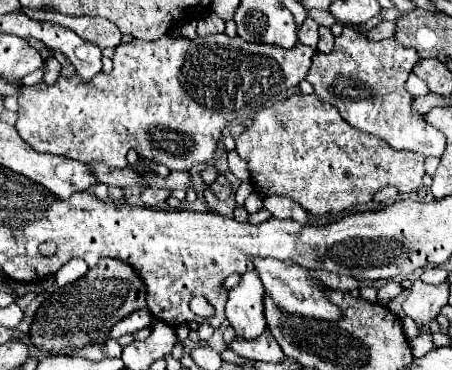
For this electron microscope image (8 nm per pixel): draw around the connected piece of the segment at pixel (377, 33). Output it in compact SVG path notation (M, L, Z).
M384 20L384 22L378 24L376 28L368 30L366 36L368 36L368 38L382 40L382 38L390 38L390 36L394 36L394 30L396 30L396 22L388 22L388 20Z

